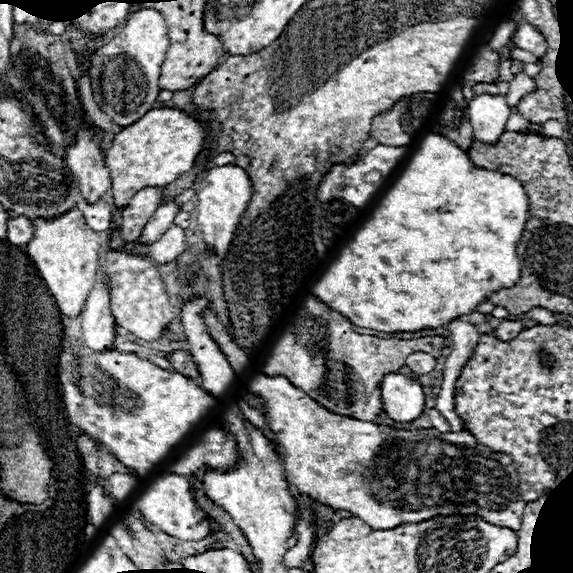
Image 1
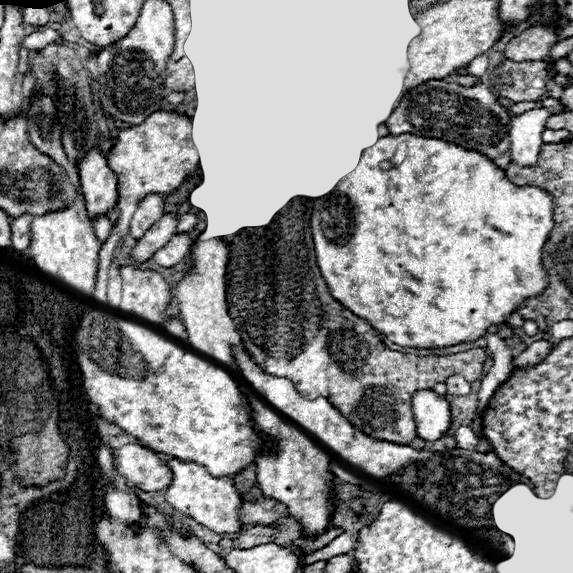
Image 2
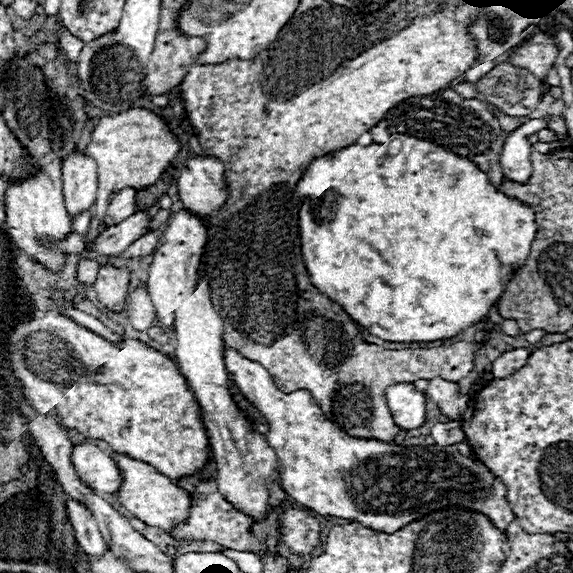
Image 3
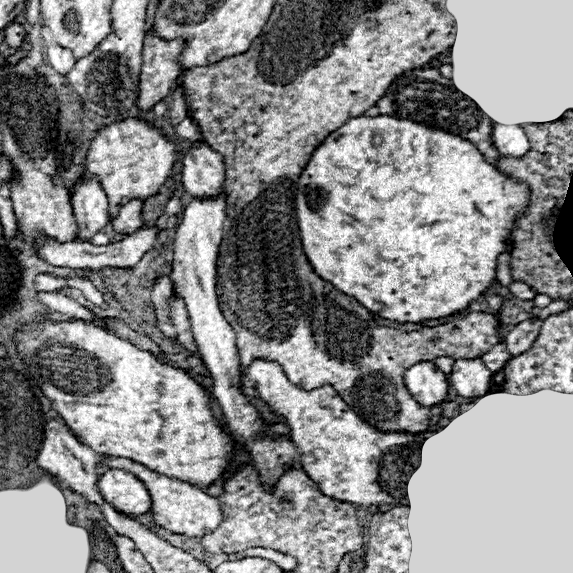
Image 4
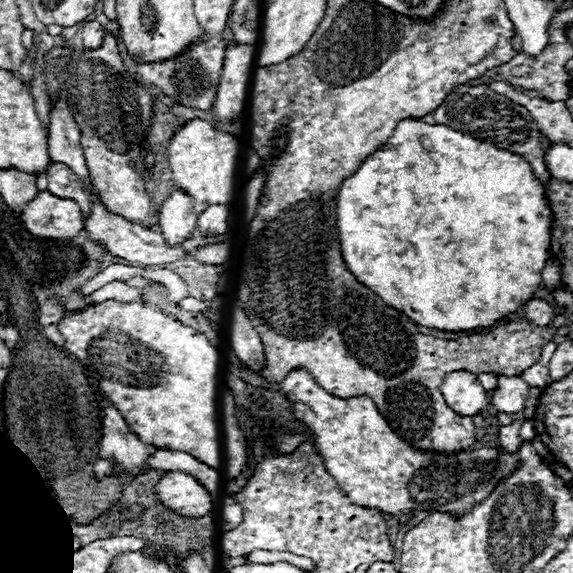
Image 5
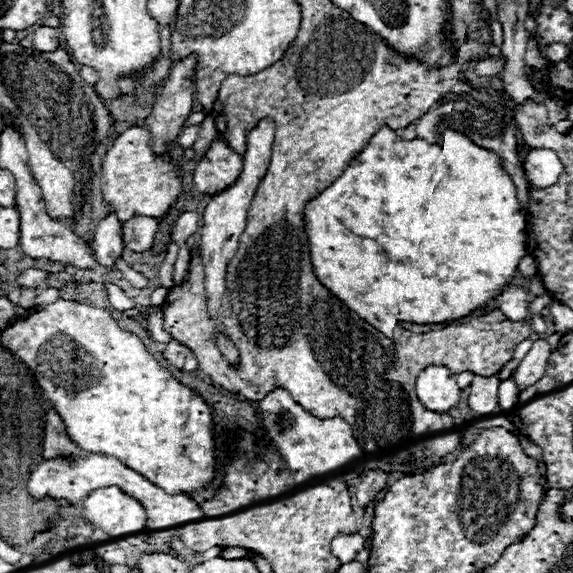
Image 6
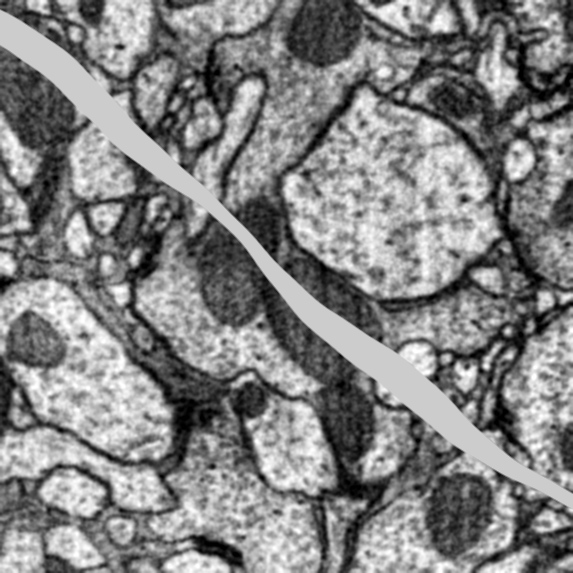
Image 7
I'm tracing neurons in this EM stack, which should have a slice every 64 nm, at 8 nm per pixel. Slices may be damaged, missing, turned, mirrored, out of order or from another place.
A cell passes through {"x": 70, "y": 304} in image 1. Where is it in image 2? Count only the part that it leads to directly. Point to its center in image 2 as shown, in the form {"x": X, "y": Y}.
{"x": 64, "y": 245}

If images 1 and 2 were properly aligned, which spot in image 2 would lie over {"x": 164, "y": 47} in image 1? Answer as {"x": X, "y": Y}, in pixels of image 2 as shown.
{"x": 173, "y": 43}

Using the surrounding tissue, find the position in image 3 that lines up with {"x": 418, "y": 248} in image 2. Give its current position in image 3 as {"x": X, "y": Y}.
{"x": 405, "y": 245}

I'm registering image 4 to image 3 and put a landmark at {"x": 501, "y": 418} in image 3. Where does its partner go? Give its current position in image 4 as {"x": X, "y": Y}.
{"x": 525, "y": 387}

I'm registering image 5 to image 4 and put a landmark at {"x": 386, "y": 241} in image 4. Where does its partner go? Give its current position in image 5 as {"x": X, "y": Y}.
{"x": 431, "y": 252}

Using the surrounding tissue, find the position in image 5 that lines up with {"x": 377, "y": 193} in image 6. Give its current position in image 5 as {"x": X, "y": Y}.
{"x": 403, "y": 178}

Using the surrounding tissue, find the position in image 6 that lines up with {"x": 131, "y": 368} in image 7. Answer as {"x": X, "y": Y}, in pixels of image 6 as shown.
{"x": 162, "y": 387}

